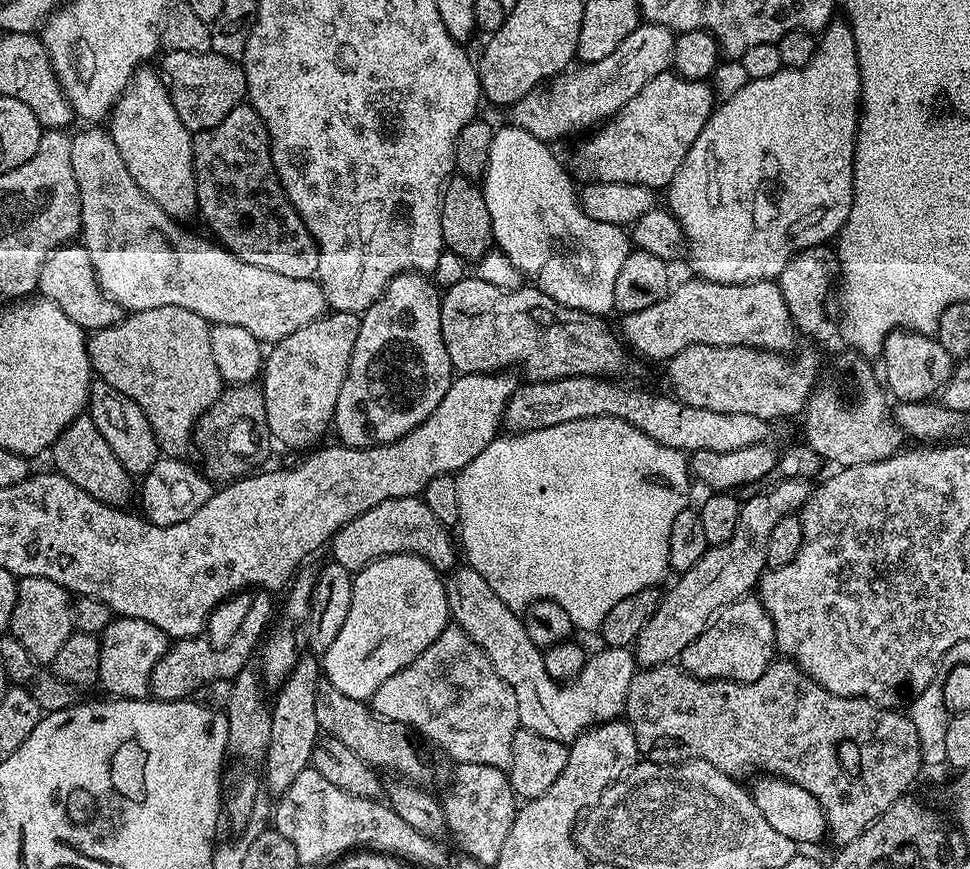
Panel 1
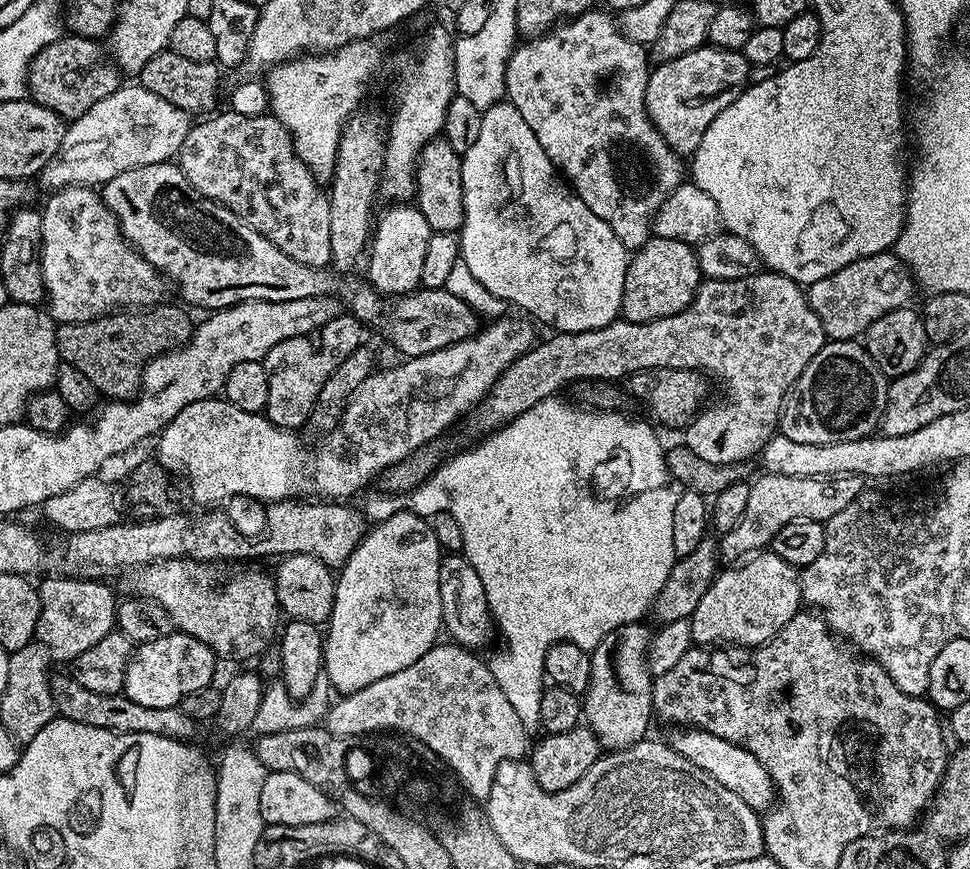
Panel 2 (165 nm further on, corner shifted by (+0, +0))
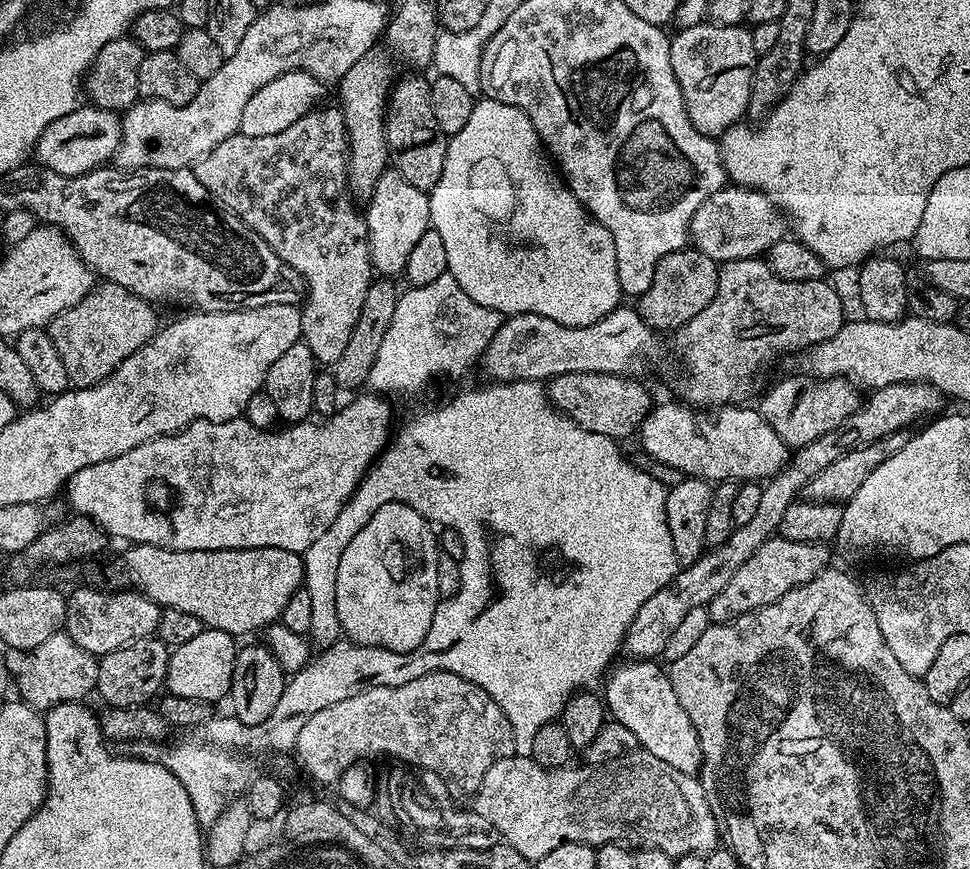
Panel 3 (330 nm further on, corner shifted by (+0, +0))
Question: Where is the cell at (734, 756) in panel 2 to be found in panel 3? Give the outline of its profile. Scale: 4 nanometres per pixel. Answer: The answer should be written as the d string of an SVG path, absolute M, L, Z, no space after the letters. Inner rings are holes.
M632 658L627 662L629 664L617 663L607 673L603 685L602 699L611 719L633 732L637 745L643 751L654 754L654 758L662 758L662 762L674 766L674 770L682 770L682 774L696 776L706 753L700 748L690 714L682 710L682 702L678 702L678 694L674 694L671 675L665 669L663 672L655 659Z

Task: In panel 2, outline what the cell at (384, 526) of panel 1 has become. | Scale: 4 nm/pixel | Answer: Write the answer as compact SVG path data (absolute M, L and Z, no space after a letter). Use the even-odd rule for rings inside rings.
M295 499L274 500L263 505L264 525L260 528L260 534L250 534L250 554L253 558L260 556L276 556L283 558L298 554L310 554L318 558L324 565L333 570L344 567L344 563L354 554L354 550L360 545L366 533L366 517L363 511L347 508L344 502L297 502Z

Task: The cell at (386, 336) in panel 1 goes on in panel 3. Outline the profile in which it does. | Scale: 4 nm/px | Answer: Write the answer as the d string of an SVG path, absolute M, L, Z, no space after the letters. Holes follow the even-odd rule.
M387 170L378 178L372 195L367 201L366 219L368 221L368 241L373 269L381 277L396 278L403 273L406 261L414 250L418 238L426 234L432 223L430 218L429 193L418 190L411 182L406 182L402 174Z

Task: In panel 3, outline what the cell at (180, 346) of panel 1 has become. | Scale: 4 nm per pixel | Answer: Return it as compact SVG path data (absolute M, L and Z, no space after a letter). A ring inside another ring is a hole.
M100 282L70 310L62 310L46 325L54 350L62 357L69 381L77 388L101 384L130 354L156 335L156 312L149 301L117 284Z

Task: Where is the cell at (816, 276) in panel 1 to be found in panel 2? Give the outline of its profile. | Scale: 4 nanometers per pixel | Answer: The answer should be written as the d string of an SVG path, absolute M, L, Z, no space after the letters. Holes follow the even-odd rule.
M892 250L870 254L870 258L860 256L858 262L850 262L850 266L842 266L842 270L834 270L834 274L826 278L818 278L818 282L806 288L810 310L818 314L818 322L822 322L828 340L863 337L882 314L909 307L915 292L918 292L918 285L912 273Z

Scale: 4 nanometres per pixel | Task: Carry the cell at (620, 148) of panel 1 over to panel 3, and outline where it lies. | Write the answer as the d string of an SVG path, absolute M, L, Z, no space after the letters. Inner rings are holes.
M705 22L689 28L681 28L671 37L670 66L674 66L674 78L678 78L678 86L682 90L682 98L686 102L686 114L694 126L702 134L713 138L723 137L724 131L733 124L745 119L752 93L752 79L758 53L754 50L752 33L747 27L739 24L713 24Z

